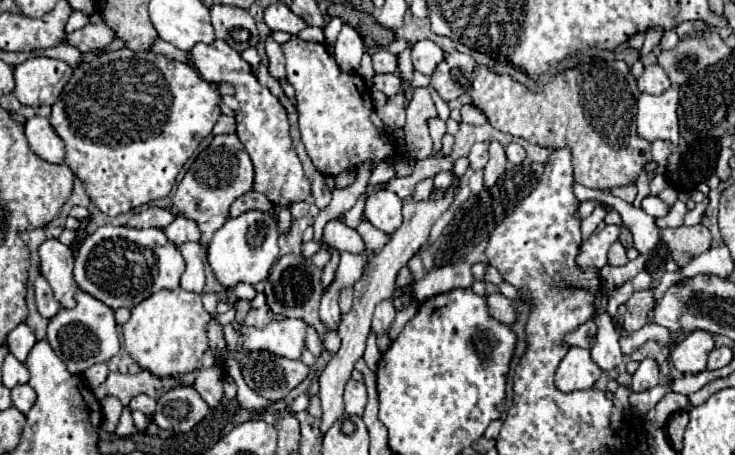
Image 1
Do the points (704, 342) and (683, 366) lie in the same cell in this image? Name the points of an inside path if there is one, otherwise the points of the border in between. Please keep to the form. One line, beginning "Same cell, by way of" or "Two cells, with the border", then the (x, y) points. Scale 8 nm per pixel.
Same cell, by way of (691, 351)

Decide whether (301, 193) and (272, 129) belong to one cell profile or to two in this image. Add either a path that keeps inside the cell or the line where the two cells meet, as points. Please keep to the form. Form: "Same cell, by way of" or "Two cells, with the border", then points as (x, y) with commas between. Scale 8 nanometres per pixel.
Same cell, by way of (299, 193), (297, 179)

